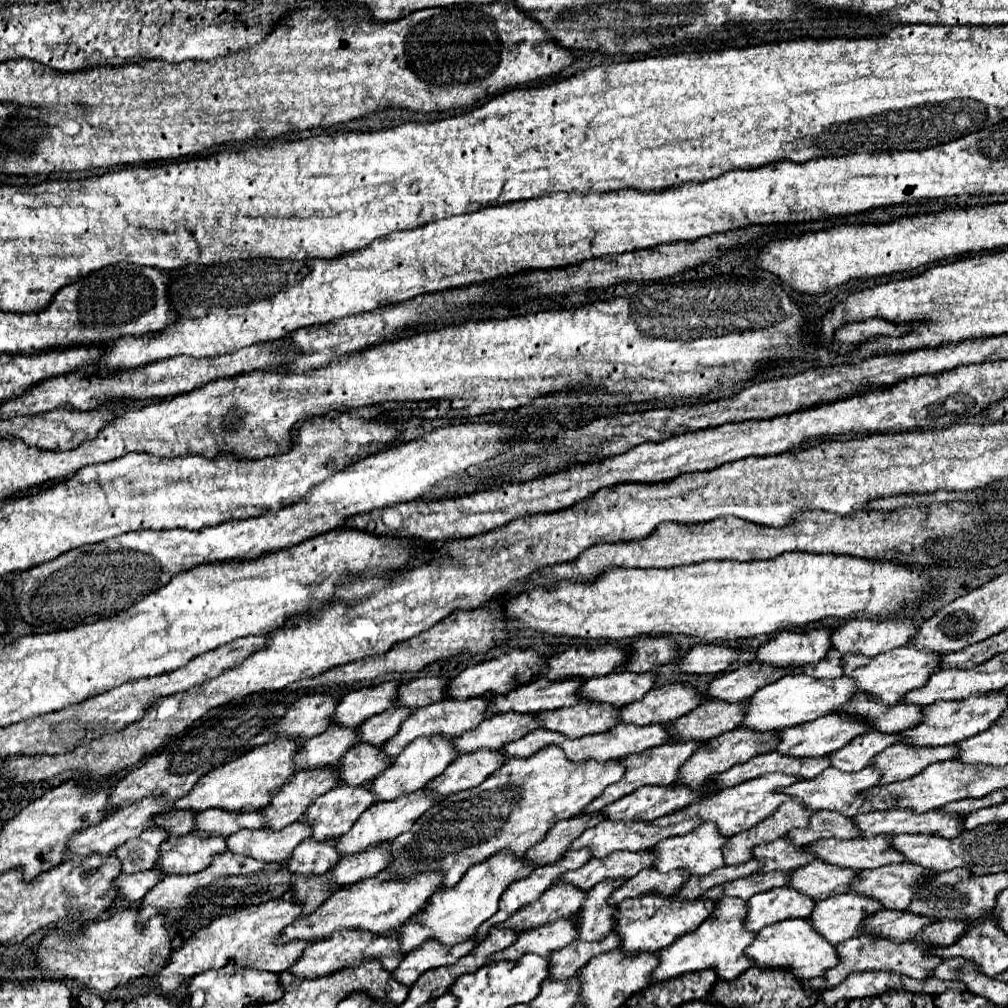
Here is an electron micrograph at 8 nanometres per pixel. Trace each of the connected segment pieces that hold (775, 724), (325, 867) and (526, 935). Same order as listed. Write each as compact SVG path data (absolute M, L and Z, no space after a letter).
M794 674L794 676L784 676L778 682L772 682L758 690L750 698L750 708L746 710L744 724L746 728L752 730L784 730L788 726L798 726L810 720L816 720L820 716L832 714L840 706L848 704L854 696L858 694L858 686L852 678L842 676L842 678L812 678L808 674Z
M306 838L294 850L292 858L286 862L288 870L300 872L300 874L322 874L332 870L340 860L336 840L338 838L328 838L328 840Z
M558 918L554 922L522 932L516 944L508 946L500 954L494 954L490 960L518 960L528 952L548 958L548 954L568 946L576 938L578 938L578 926L574 918Z

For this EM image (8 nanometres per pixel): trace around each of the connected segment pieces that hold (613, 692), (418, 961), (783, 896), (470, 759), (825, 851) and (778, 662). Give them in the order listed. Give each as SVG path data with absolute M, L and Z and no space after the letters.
M612 672L606 676L596 676L596 678L588 678L582 684L580 696L582 700L596 700L596 702L606 702L612 706L626 706L632 704L640 698L644 698L644 694L648 690L654 688L658 674L654 672Z
M430 938L420 948L412 950L404 956L402 964L394 970L394 978L398 978L398 982L402 982L406 986L412 986L426 970L454 964L460 956L468 954L474 946L478 946L478 942L480 940L476 940L476 938L468 938L456 946L444 946L442 942Z
M792 886L772 888L768 892L760 892L748 900L748 916L746 930L760 932L764 926L770 926L788 918L808 918L814 910L816 902L810 896L800 894Z
M476 750L472 754L462 754L426 786L442 796L462 792L484 782L484 778L488 778L488 774L492 774L504 762L502 750Z
M894 836L852 838L852 840L828 838L812 842L808 850L828 864L866 870L866 868L880 868L886 864L906 862L906 858L892 846L892 838Z
M814 628L804 632L784 630L758 648L758 660L772 666L804 666L824 658L832 646L832 628Z

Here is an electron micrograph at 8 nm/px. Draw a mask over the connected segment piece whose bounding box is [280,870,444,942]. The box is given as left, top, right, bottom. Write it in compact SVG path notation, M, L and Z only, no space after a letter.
M382 870L380 874L372 878L364 878L356 884L334 890L332 896L324 902L324 906L320 906L320 910L290 924L282 932L280 940L284 942L294 940L294 938L296 940L322 940L342 928L362 928L374 934L386 934L392 928L402 926L416 912L420 912L426 906L428 898L442 888L442 880L444 880L444 874L440 870L414 874L410 880L390 878L390 872Z

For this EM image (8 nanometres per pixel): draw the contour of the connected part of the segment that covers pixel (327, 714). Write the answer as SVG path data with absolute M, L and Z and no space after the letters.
M306 692L288 708L276 732L288 738L314 738L334 722L336 706L338 700L332 694Z

